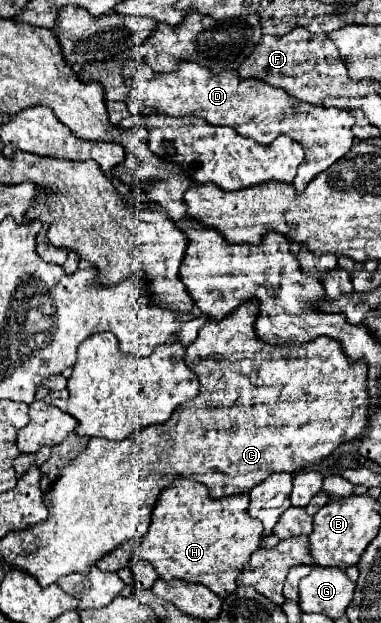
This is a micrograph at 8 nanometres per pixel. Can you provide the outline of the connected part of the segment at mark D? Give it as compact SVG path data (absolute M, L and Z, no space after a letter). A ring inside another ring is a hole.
M181 64L177 72L155 74L149 82L127 80L127 84L129 96L125 104L133 114L199 116L213 126L231 126L239 136L259 144L271 144L279 134L291 136L291 140L299 142L305 151L305 158L292 182L297 192L302 192L317 174L343 158L355 140L351 132L355 118L347 110L321 108L299 100L291 104L291 96L285 94L285 90L273 88L263 80L241 80L235 70L215 76L199 64ZM295 108L299 108L299 112L295 112Z

